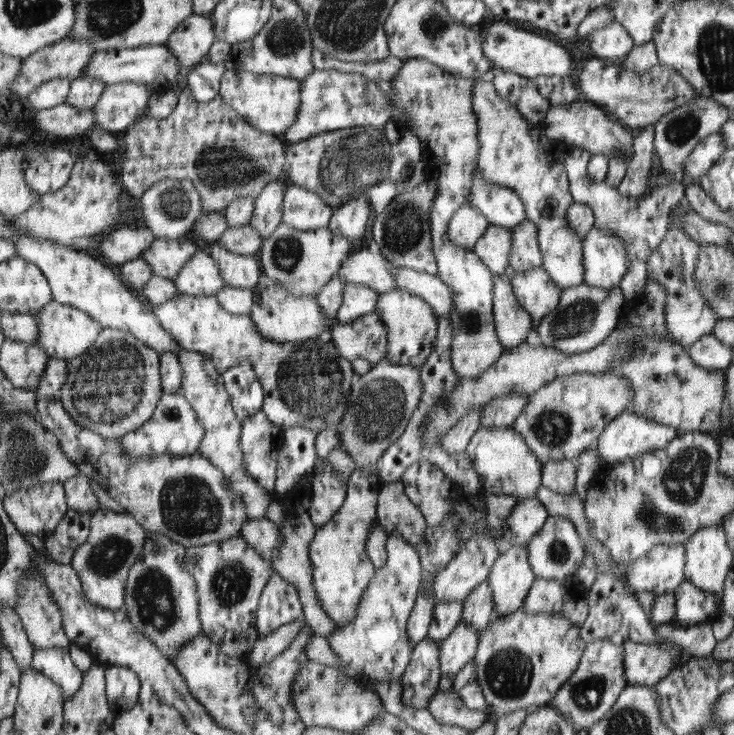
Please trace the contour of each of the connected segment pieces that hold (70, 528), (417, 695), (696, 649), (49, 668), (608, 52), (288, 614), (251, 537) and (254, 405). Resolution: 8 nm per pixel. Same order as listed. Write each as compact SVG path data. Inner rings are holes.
M70 509L55 532L44 539L47 557L55 563L70 565L76 550L87 542L91 516Z
M427 636L419 642L410 657L409 668L401 676L402 704L422 710L438 692L440 682L439 643Z
M711 620L698 625L676 628L667 624L657 627L658 638L668 638L674 644L690 654L691 657L706 658L716 646L717 640L713 635Z
M34 648L32 654L32 666L46 678L57 683L61 687L65 699L74 696L83 681L83 673L72 661L69 649L54 648Z
M618 22L594 30L587 36L587 41L595 58L618 65L623 65L634 46L632 38Z
M277 573L270 577L257 610L258 634L276 631L294 620L305 621L298 591Z
M267 518L248 519L241 528L240 537L257 551L262 559L271 558L274 548L279 548L279 527Z
M246 360L221 374L233 410L242 423L249 416L260 411L263 404L263 387L252 367L253 364Z

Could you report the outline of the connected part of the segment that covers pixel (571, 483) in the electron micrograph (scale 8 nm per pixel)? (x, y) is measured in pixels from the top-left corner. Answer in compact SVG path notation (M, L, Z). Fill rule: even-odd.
M570 459L546 461L541 469L541 484L565 496L574 492L576 477L577 470Z

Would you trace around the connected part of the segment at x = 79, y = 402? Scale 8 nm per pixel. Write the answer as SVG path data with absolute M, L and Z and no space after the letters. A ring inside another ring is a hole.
M110 327L101 329L98 340L94 341L87 353L88 358L80 362L80 366L82 366L82 368L78 368L80 374L74 374L74 359L68 361L68 375L66 375L66 383L60 389L60 402L78 426L94 430L102 437L120 439L126 433L144 425L157 410L158 400L162 397L160 355L153 347L148 348L141 339L137 339L129 332L120 332L120 329ZM90 362L92 362L92 366L94 366L94 362L98 362L102 366L102 370L100 370L102 374L90 374L90 372L94 372L94 370L86 368L86 364L90 364Z

